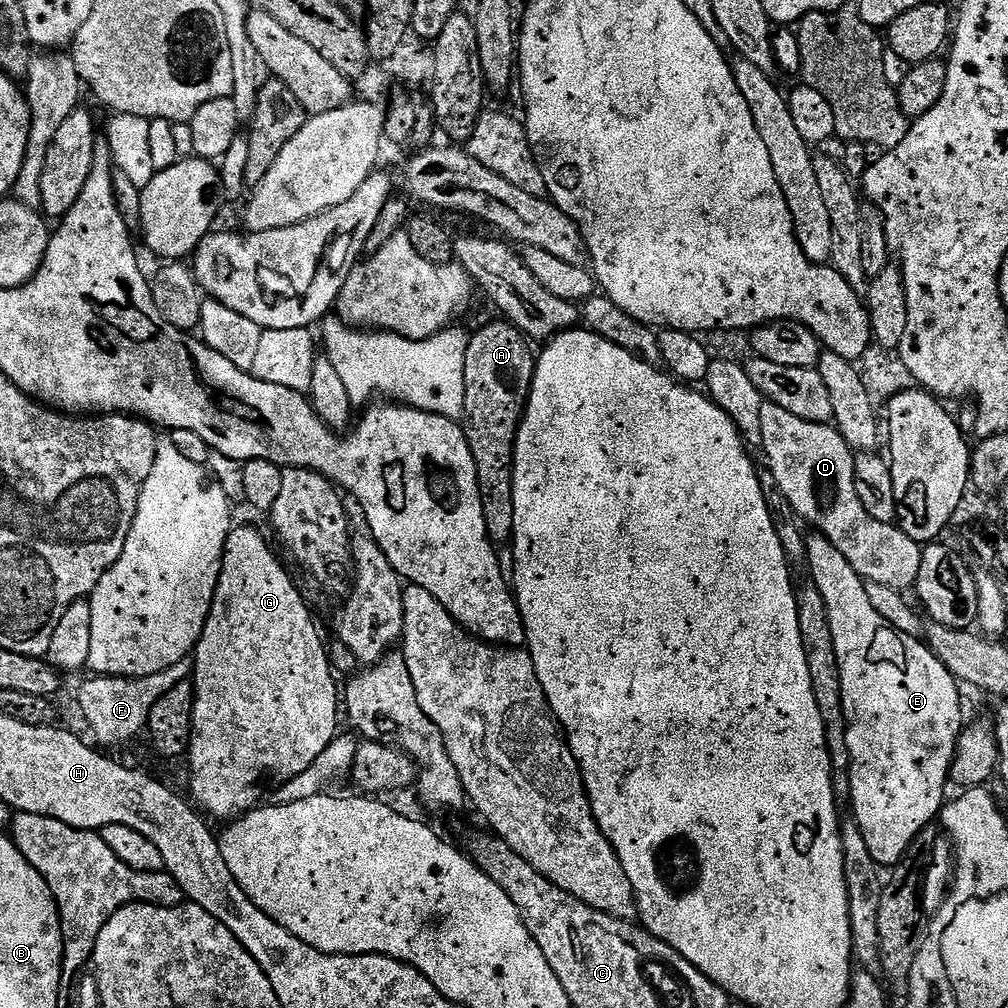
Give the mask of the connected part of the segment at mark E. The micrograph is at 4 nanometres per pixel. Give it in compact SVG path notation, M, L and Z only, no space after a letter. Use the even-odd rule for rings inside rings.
M822 534L807 537L806 568L812 571L815 591L823 598L828 610L836 665L840 667L842 678L842 706L848 723L846 771L848 788L852 791L850 812L861 828L874 862L879 866L895 866L907 856L917 834L939 817L946 803L944 787L950 784L952 759L965 723L964 712L960 709L961 689L956 677L942 666L923 639L904 635L874 610L868 584L860 579L854 566L850 566L832 540Z

